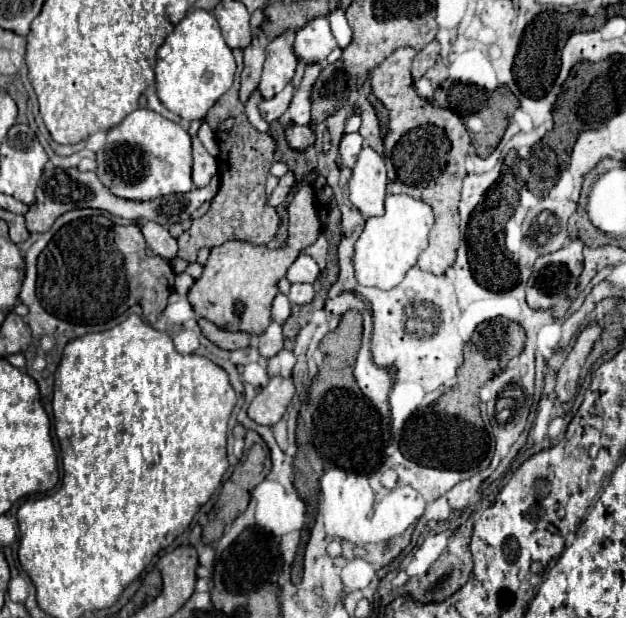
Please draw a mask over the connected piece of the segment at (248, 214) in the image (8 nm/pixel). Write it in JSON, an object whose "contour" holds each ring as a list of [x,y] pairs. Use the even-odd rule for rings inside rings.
{"contour":[[[233,49],[237,69],[232,87],[216,101],[216,105],[206,113],[206,123],[216,131],[216,127],[226,119],[234,117],[236,123],[228,133],[218,133],[218,145],[220,145],[220,155],[218,155],[218,173],[220,173],[220,191],[212,199],[212,205],[208,213],[200,219],[192,221],[192,227],[178,237],[178,257],[182,257],[188,263],[196,261],[196,255],[202,247],[218,247],[230,239],[246,241],[246,243],[256,243],[256,245],[266,245],[276,229],[278,229],[278,215],[274,207],[268,207],[266,203],[266,175],[270,171],[270,165],[274,163],[274,141],[267,133],[256,131],[246,115],[244,115],[244,105],[239,99],[239,90],[241,85],[241,73],[244,68],[243,50]]]}

